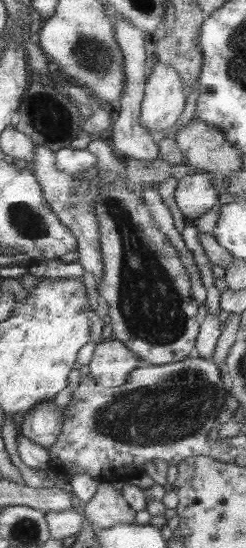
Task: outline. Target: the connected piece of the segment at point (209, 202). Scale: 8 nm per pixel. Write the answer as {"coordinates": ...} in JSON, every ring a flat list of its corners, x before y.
{"coordinates":[[204,171,188,173,178,182,175,202,185,219,197,220,202,214,210,212,214,206,220,206,220,194,214,188,212,178]]}

